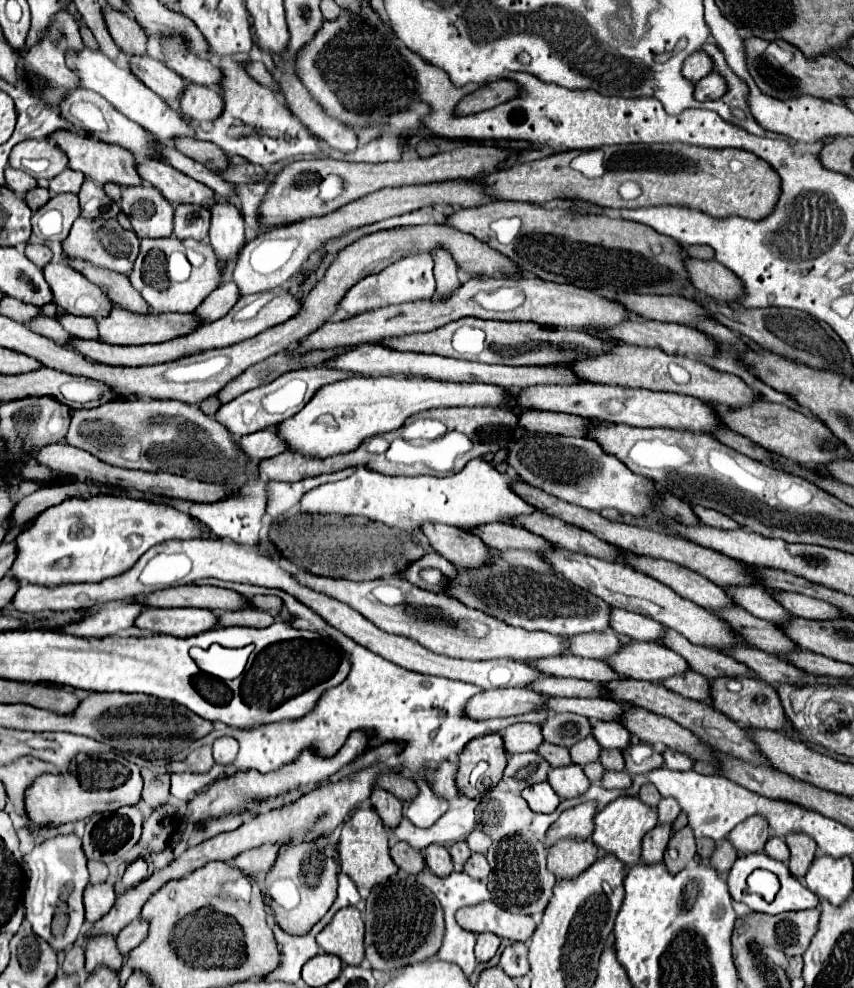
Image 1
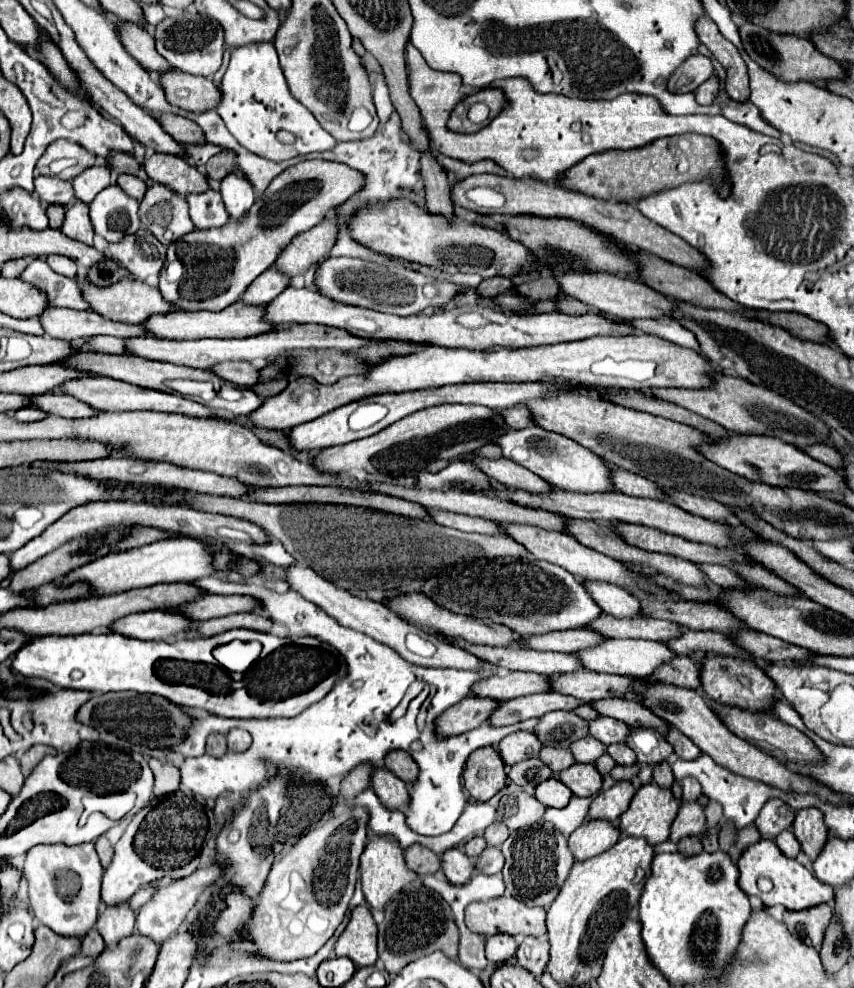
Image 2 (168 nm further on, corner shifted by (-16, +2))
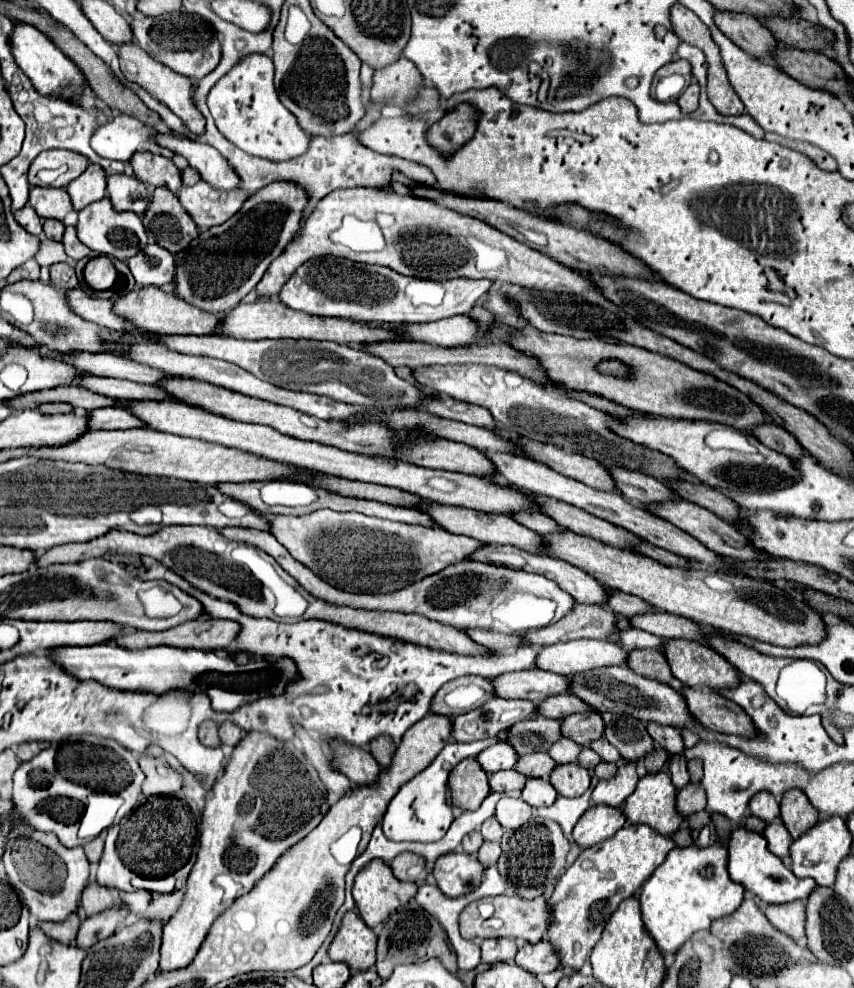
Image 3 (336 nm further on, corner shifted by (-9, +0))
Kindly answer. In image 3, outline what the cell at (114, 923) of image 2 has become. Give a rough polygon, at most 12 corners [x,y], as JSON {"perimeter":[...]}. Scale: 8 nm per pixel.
{"perimeter":[[89,880],[81,906],[87,916],[121,902],[119,890]]}

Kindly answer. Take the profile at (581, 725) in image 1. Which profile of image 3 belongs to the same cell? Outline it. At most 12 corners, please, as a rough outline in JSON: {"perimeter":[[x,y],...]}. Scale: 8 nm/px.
{"perimeter":[[525,718],[509,728],[519,756],[547,752],[561,738],[559,720]]}

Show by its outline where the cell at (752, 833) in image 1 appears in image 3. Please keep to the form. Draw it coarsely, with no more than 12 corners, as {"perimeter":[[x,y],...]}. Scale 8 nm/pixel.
{"perimeter":[[769,792],[749,802],[749,812],[767,824],[779,816],[779,802]]}

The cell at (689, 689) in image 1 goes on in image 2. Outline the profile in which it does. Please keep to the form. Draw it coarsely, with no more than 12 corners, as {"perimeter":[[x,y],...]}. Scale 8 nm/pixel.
{"perimeter":[[688,656],[658,668],[658,682],[698,690],[700,668]]}

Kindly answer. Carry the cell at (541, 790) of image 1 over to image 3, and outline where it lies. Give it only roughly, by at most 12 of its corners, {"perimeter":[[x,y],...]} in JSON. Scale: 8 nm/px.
{"perimeter":[[529,778],[521,798],[529,806],[549,806],[557,792],[547,780]]}

